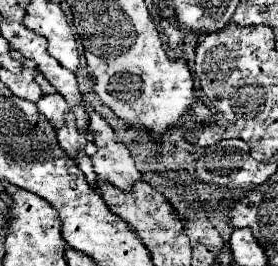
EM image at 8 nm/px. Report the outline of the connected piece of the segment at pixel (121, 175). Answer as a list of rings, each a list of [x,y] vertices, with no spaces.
[[[85,103],[85,109],[89,113],[89,129],[95,133],[93,143],[99,149],[93,155],[93,167],[97,177],[125,193],[131,193],[135,183],[143,177],[137,171],[127,147],[117,139],[109,123],[89,103]]]

